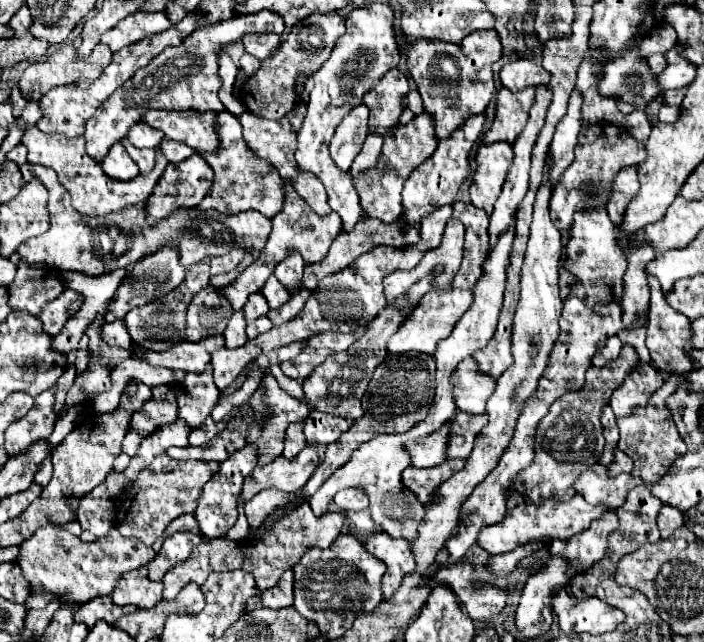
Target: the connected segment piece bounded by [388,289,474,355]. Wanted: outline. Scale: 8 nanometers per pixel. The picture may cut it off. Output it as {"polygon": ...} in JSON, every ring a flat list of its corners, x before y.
{"polygon":[[450,289,450,291,428,291,420,303,416,305,416,309,404,319,404,323,400,325,400,329,392,335,392,339,388,341,388,353,434,353,436,345,440,339,448,337,456,325,456,321,464,315,464,311,472,305,474,295,472,289]]}

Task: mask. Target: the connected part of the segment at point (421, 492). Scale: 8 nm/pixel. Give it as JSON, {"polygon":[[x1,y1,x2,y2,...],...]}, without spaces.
{"polygon":[[448,459,436,467,426,467,426,469,410,465,402,473,402,481,404,481,404,485,408,485,408,489,412,489,420,497,420,501,424,505,430,507,438,501,438,497,436,497,438,487,448,477,452,477,452,473,460,471,464,465,466,465,466,459]]}

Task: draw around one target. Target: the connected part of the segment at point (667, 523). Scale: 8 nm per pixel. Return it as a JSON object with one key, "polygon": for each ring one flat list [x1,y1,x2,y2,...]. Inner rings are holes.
{"polygon":[[664,505,662,511,658,513,658,529,660,529,662,539,668,539,676,529,680,529,684,525,686,525,686,513,676,507]]}

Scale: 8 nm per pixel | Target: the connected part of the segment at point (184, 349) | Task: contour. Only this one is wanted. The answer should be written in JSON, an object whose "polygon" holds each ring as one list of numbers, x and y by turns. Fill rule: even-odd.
{"polygon":[[216,333,199,342,180,341,167,351,152,351,140,345,132,345,130,353,138,361,146,361,150,365,159,365,170,369,182,369,185,372,200,373,210,363,210,353,214,349,224,349,224,337]]}

